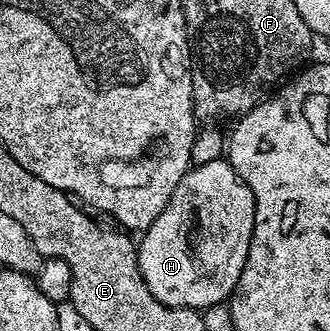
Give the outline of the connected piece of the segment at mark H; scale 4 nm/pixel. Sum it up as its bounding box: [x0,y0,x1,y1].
[138,157,255,312]

